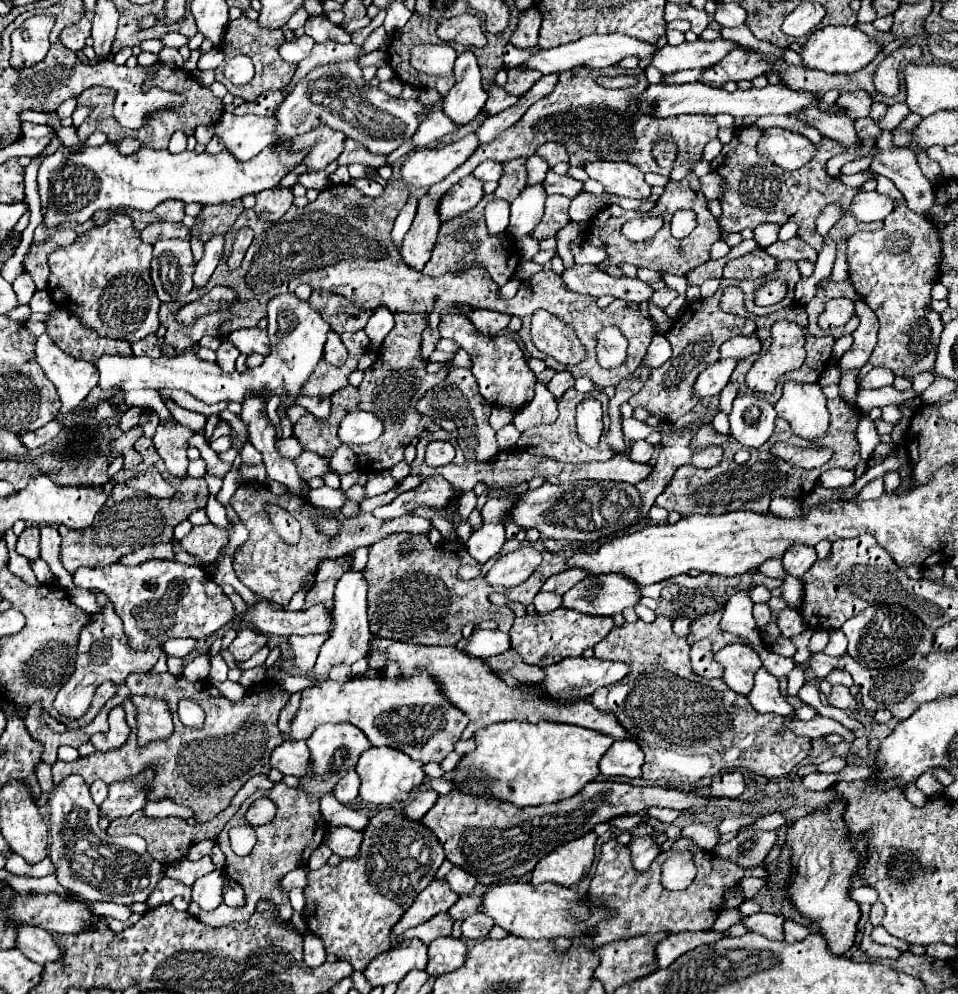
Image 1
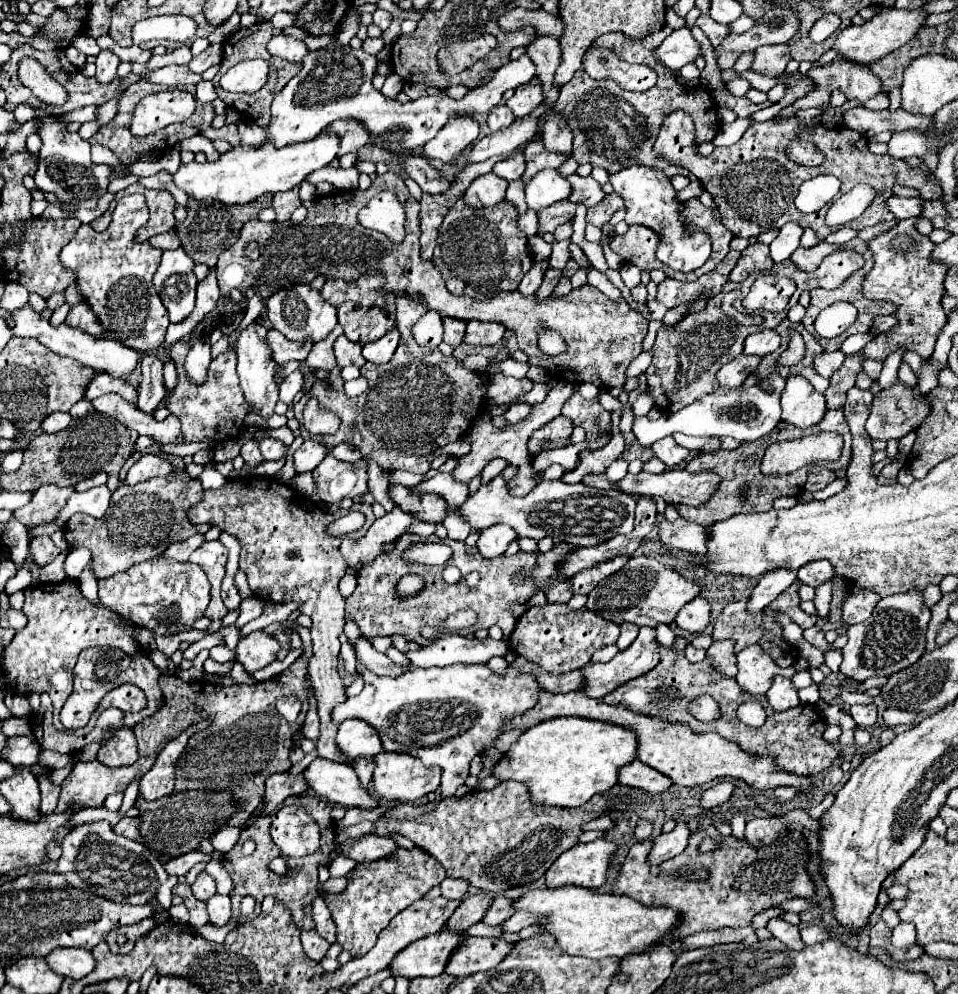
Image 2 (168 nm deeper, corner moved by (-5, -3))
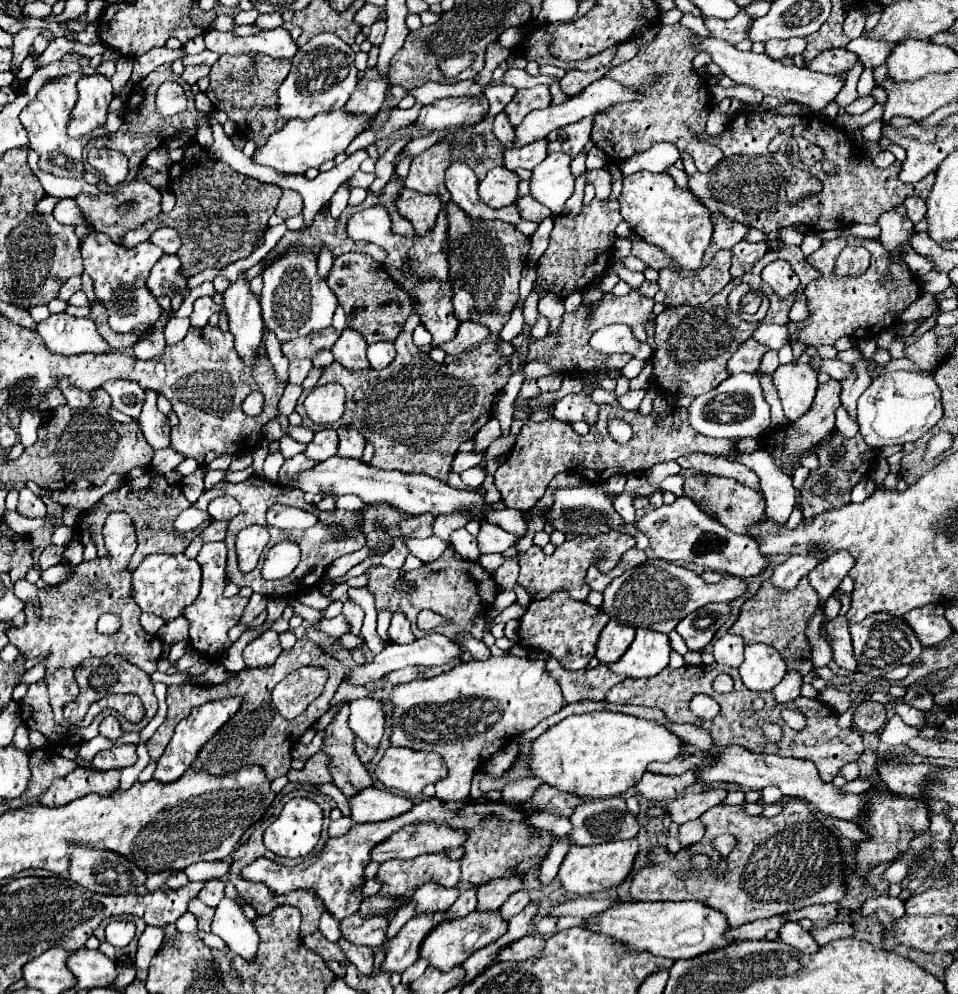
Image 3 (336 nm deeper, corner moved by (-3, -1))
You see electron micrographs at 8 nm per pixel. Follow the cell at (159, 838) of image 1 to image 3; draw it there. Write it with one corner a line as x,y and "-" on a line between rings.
317,752
305,762
303,770
291,770
287,776
291,782
333,782
333,776
329,772
329,756
325,756
325,752

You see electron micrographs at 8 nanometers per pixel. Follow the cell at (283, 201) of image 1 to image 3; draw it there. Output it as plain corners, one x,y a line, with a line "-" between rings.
283,190
283,196
281,196
279,204
277,204
275,214
287,220
287,218
291,218
291,216
301,214
301,210
303,210
301,194
299,194
299,192
293,192
293,190

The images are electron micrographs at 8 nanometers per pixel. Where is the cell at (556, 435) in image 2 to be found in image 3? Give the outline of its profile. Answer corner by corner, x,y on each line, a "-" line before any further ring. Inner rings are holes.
606,405
599,408
597,422
591,426
587,436
577,436
571,424
561,422
561,420
551,420
551,422
541,422
541,424
527,420
505,464
495,472
495,486
499,488
509,508
529,512
541,500
549,482
559,472
581,470
581,475
586,480
593,482
592,484
599,484
609,479
609,476
604,476
605,470
607,474
609,472
641,474
641,472
647,472
653,464
677,460
679,456
685,456
689,452
727,456
733,450
737,450
737,440
707,438
695,432
693,428
689,428
683,408
677,408
677,406
671,408
667,416
659,422
655,412
651,412
649,416
643,416
639,410
626,411
-
614,417
625,419
633,428
633,438
627,444
617,444
607,432
607,420
-
577,464
581,464
581,468
-
596,473
603,474
603,476
596,476

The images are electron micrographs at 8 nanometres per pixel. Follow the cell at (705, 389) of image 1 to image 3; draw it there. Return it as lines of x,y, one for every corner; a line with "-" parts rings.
749,338
745,344
741,344
741,348
737,348
737,352
731,356
729,364
727,364
727,370
731,374
737,374
737,372
757,372
759,366
761,366
761,358
763,354
767,352
769,348
765,348
763,344
759,344
757,340

